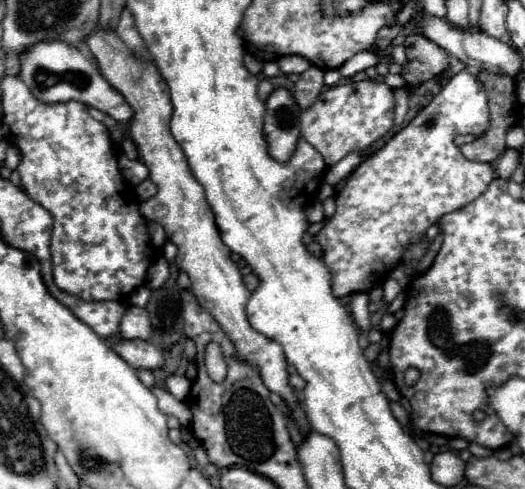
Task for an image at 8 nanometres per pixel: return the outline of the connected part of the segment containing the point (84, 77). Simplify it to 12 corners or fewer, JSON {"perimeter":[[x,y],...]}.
{"perimeter":[[62,40],[20,56],[20,80],[44,104],[78,100],[118,122],[126,100],[94,60]]}

